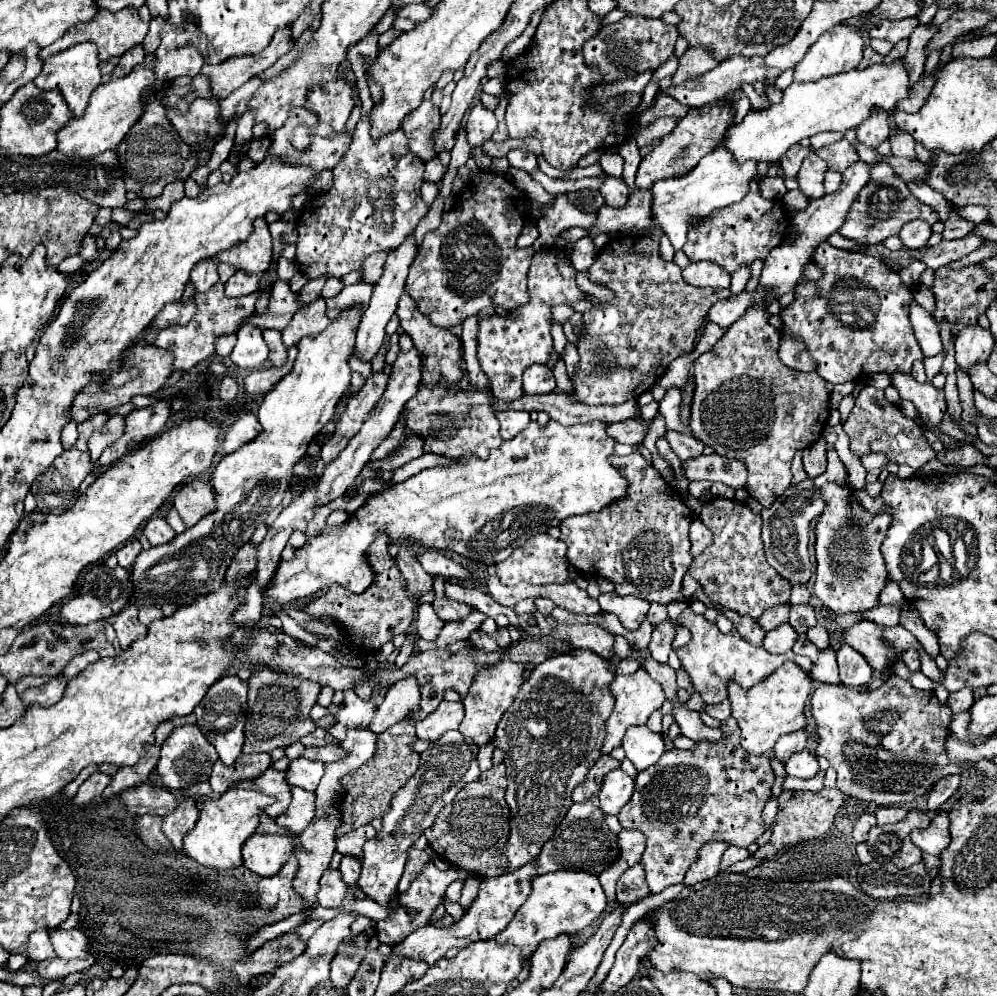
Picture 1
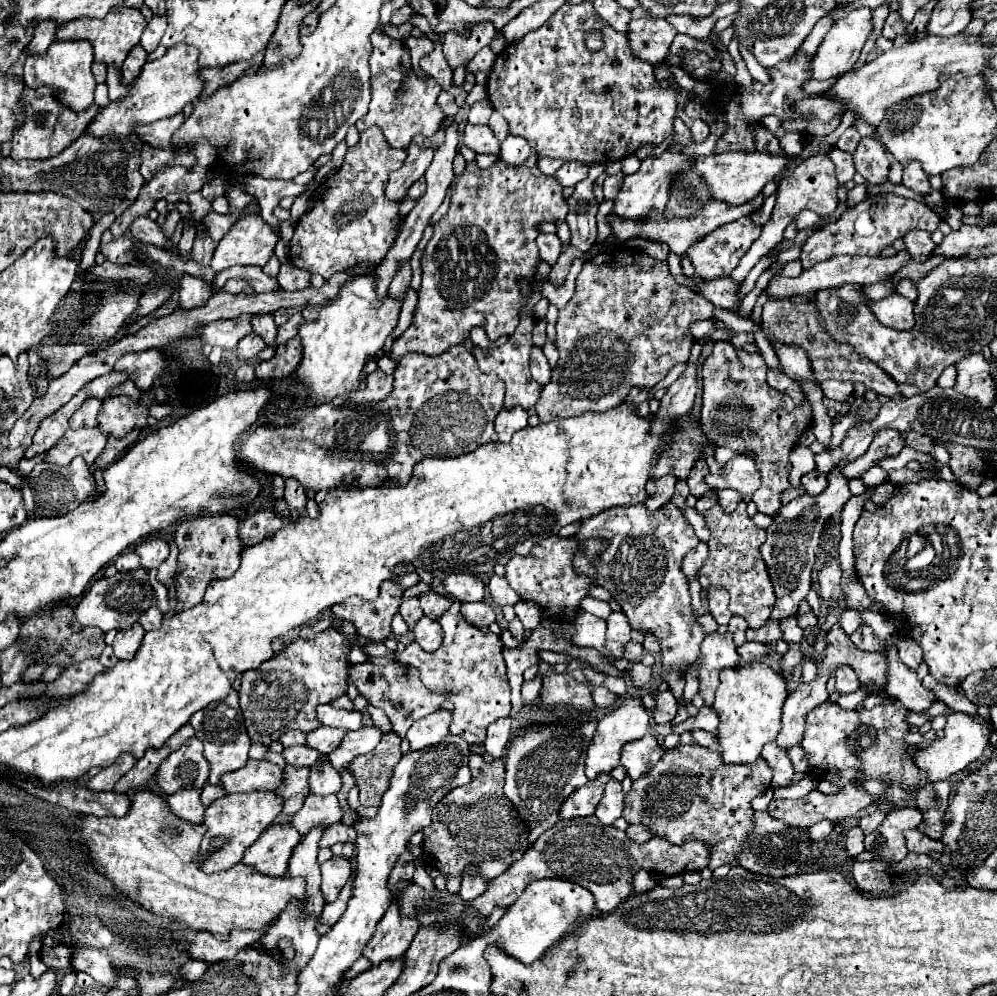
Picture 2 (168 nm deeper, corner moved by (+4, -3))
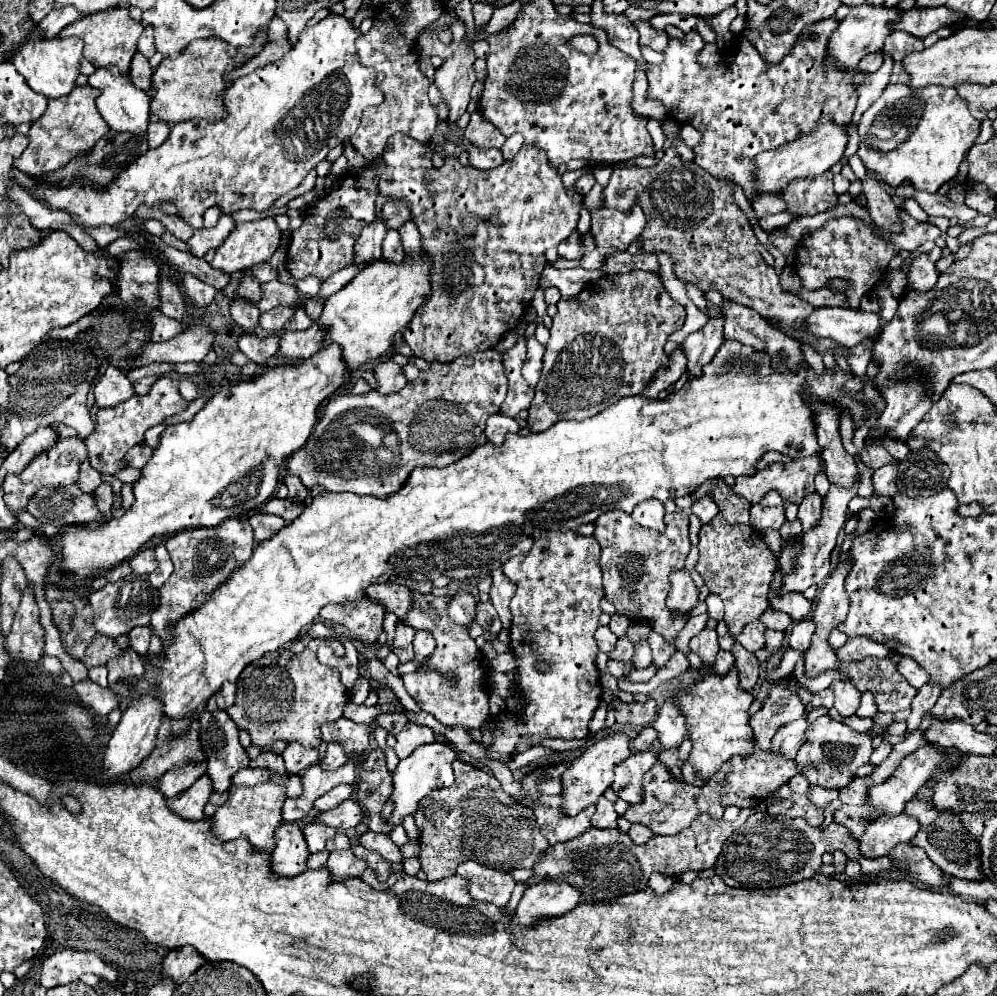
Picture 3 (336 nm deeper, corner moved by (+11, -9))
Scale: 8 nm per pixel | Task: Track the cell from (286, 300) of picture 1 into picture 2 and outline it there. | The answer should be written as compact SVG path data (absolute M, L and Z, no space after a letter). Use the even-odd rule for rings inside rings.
M242 314L240 318L232 318L232 320L216 320L204 326L198 332L198 336L202 338L204 344L232 350L240 338L252 334L250 322L252 322L252 314Z

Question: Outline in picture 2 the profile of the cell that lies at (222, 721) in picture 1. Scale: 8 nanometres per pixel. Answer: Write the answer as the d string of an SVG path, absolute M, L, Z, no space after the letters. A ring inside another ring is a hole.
M232 690L232 694L228 694L228 698L224 698L220 702L212 702L212 706L206 706L204 710L198 710L190 718L190 724L196 730L196 738L202 740L204 756L210 762L210 780L208 780L210 784L218 784L222 774L234 772L246 764L248 750L250 750L250 738L244 730L244 718L240 714L236 690Z

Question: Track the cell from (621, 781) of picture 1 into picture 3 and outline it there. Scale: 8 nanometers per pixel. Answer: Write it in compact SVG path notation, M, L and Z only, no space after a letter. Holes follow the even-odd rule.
M601 796L601 800L595 806L595 814L591 818L591 826L593 828L615 828L617 826L617 812L613 808L613 802L609 802L605 796Z

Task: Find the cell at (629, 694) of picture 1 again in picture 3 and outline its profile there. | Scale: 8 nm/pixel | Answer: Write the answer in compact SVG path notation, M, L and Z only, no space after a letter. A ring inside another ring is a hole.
M615 732L603 740L593 740L593 746L585 748L585 752L581 754L581 758L577 758L575 762L569 764L569 768L563 772L561 776L561 814L565 816L577 816L581 810L585 810L587 806L597 804L599 796L613 784L613 768L623 762L625 758L629 758L629 736Z

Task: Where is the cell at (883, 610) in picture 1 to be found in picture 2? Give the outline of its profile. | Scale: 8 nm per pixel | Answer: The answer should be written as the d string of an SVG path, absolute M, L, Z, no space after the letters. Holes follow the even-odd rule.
M862 624L852 636L850 636L850 640L860 648L860 650L868 650L868 652L880 652L880 640L878 638L874 638L874 634L872 634L872 628L870 626L866 626L866 624Z

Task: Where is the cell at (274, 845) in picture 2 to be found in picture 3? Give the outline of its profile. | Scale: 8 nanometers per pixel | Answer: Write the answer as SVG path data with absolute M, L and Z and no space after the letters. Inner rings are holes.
M283 822L275 832L277 846L271 854L271 870L279 876L297 876L307 870L309 848L297 822Z

